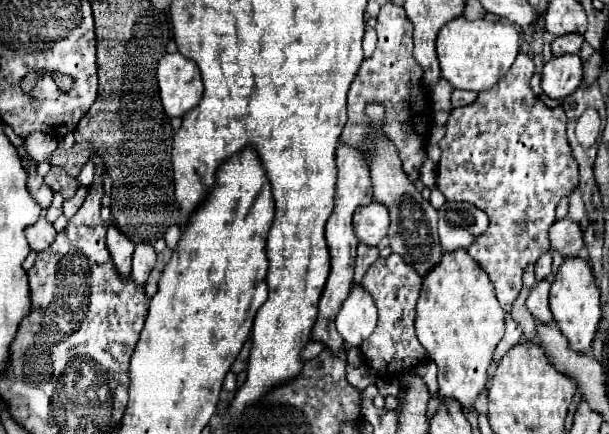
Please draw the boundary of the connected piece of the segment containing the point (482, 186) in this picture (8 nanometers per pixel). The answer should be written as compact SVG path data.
M519 52L515 64L507 76L491 88L491 92L479 92L477 100L469 106L453 108L447 120L447 134L439 142L441 160L437 164L437 188L447 200L461 200L481 208L489 216L489 228L467 248L469 256L487 272L497 290L497 300L503 308L511 306L519 296L523 282L521 274L525 266L535 264L549 246L549 226L555 222L555 206L563 196L569 196L579 184L577 162L571 154L565 134L565 110L561 106L547 108L531 90L533 60Z

